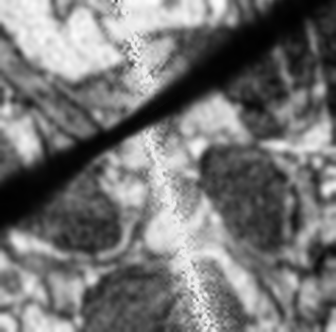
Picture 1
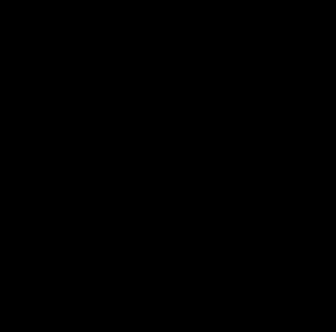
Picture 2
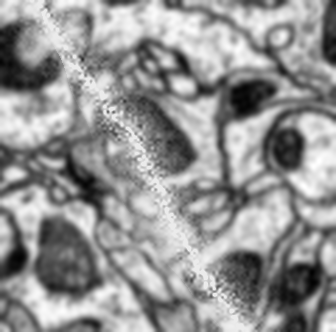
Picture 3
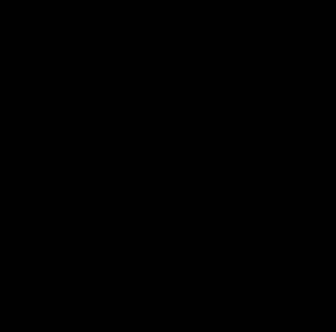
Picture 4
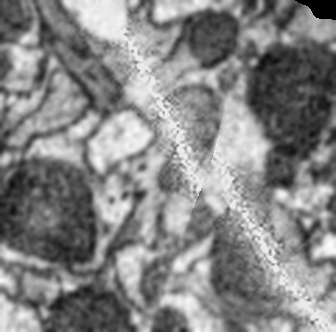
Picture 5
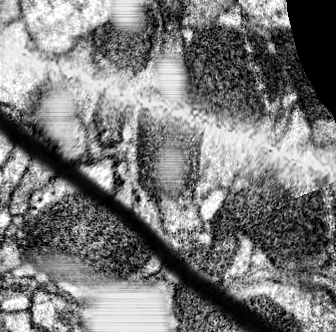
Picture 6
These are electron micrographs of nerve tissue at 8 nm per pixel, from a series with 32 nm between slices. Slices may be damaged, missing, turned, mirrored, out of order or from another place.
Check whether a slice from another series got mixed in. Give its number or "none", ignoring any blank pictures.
3

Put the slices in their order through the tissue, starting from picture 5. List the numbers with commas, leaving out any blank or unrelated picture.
5, 1, 6

